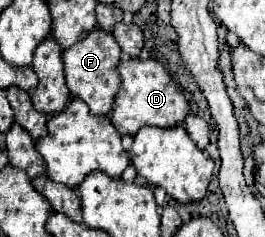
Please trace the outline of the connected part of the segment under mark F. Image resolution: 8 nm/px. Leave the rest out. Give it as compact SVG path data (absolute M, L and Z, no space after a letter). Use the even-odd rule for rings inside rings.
M93 28L69 50L63 50L67 86L77 98L81 98L91 108L91 114L111 112L113 98L121 86L121 76L115 70L119 58L121 58L121 48L117 46L117 40L113 38L111 32L105 32L101 28Z

